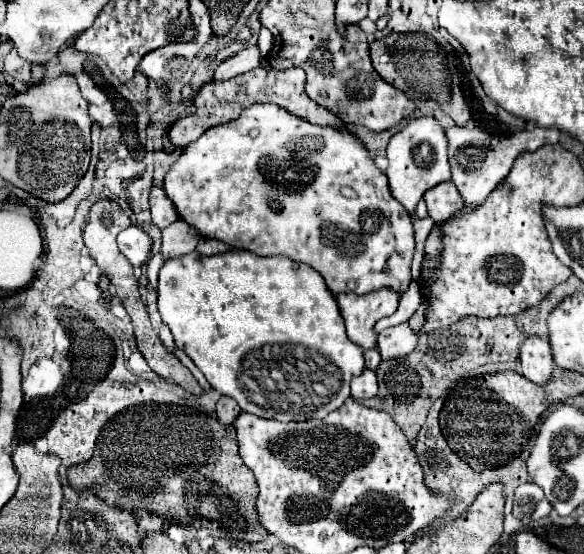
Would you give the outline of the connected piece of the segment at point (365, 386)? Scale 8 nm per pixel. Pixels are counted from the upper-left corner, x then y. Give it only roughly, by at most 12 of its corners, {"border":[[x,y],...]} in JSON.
{"border":[[370,369],[352,379],[354,399],[376,395],[376,375]]}

